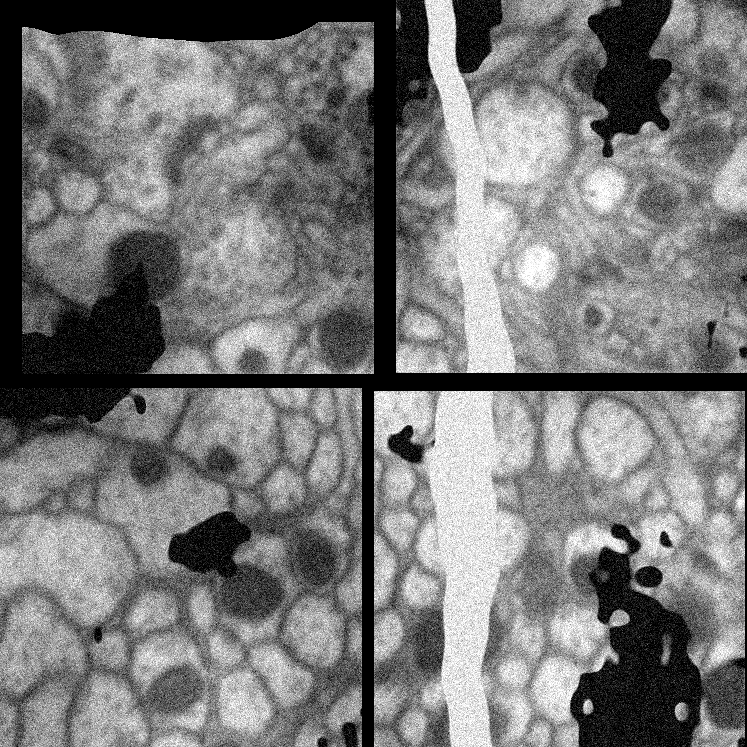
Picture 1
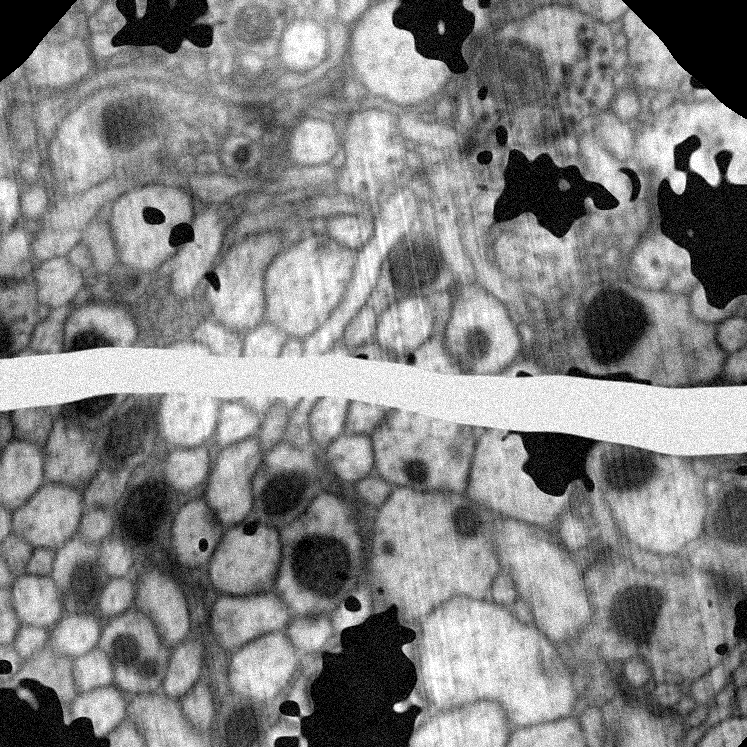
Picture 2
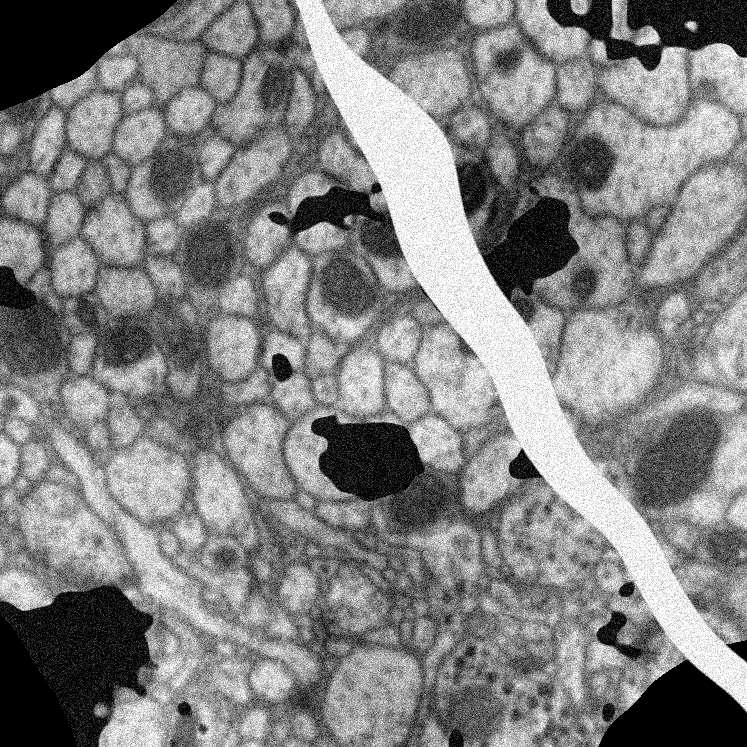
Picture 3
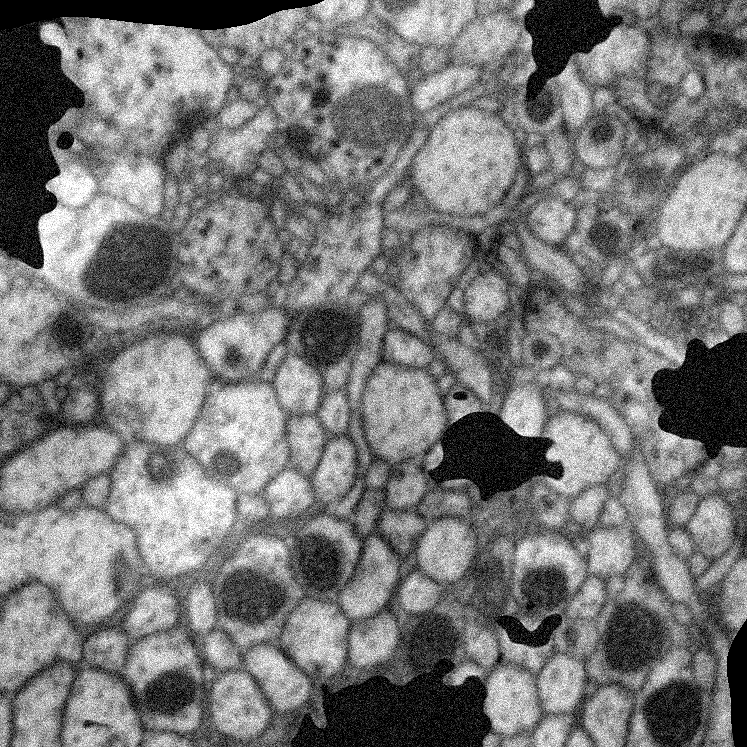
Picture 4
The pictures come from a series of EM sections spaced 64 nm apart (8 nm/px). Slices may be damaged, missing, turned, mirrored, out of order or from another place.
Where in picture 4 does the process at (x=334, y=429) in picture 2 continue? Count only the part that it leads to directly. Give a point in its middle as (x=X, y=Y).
(x=335, y=474)

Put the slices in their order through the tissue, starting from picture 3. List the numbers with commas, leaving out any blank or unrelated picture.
3, 4, 1, 2

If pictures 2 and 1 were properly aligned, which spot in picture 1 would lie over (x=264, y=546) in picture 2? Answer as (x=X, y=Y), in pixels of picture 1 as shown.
(x=304, y=613)

